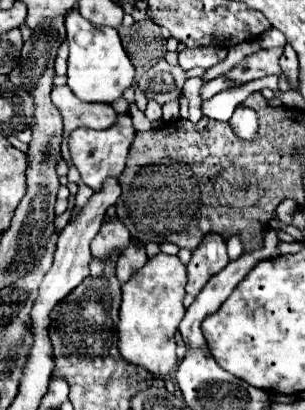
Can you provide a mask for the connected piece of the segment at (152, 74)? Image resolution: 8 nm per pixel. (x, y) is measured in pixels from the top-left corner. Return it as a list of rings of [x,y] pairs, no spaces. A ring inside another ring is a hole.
[[[159,61],[157,65],[153,65],[137,81],[137,85],[147,93],[147,97],[155,99],[161,105],[179,99],[183,83],[185,83],[185,71],[181,67],[169,65],[167,61]]]

